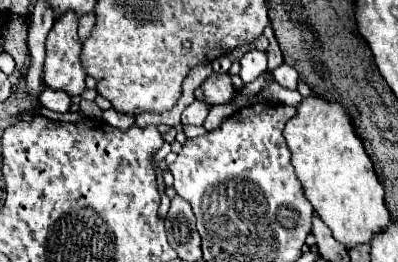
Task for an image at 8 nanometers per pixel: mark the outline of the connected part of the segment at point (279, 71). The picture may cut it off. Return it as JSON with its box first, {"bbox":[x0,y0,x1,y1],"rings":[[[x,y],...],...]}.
{"bbox":[274,63,298,89],"rings":[[[282,63],[280,67],[274,69],[274,79],[276,79],[280,85],[288,87],[288,89],[296,89],[296,83],[298,83],[298,71],[296,71],[294,67]]]}

